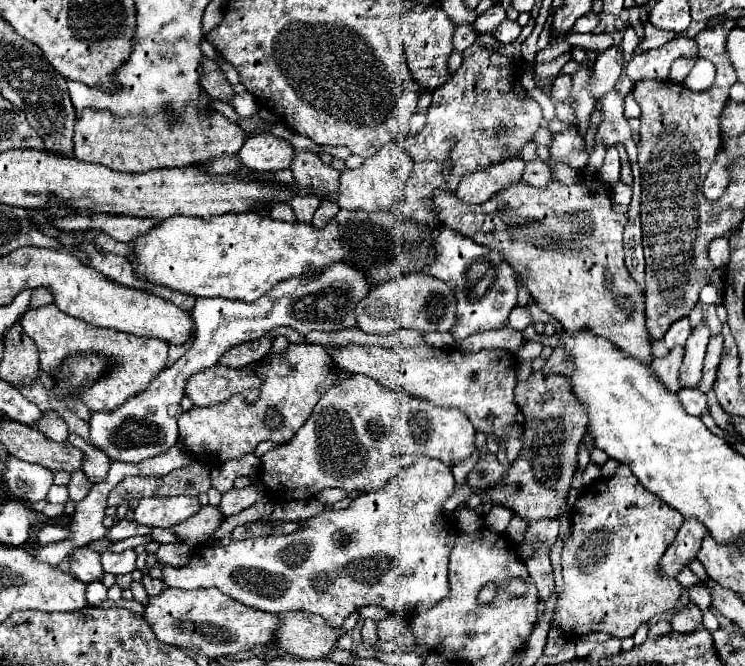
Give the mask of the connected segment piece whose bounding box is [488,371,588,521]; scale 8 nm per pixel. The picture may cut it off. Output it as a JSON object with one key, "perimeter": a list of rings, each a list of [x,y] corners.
{"perimeter":[[[542,371],[532,373],[526,381],[520,381],[514,389],[516,405],[524,413],[524,447],[514,461],[506,485],[496,485],[488,493],[492,497],[494,505],[506,505],[516,515],[528,521],[536,519],[556,519],[562,515],[562,509],[566,507],[568,491],[572,487],[572,477],[576,473],[576,449],[580,447],[580,441],[586,433],[586,407],[574,399],[574,393],[570,391],[570,379],[566,375],[546,375],[542,377]]]}

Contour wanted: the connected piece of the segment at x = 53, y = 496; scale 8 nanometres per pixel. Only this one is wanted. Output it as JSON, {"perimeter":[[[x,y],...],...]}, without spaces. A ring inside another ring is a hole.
{"perimeter":[[[52,485],[46,497],[48,503],[66,503],[68,501],[68,489],[60,487],[60,485]]]}

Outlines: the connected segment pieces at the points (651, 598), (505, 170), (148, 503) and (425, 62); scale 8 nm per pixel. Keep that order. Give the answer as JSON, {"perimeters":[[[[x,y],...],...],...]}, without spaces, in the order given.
{"perimeters":[[[[620,465],[614,477],[594,481],[572,509],[572,537],[562,549],[566,585],[558,595],[554,623],[566,635],[604,631],[626,639],[652,617],[672,613],[682,587],[676,579],[660,577],[656,565],[682,523],[682,513],[646,491],[626,465]]],[[[512,157],[502,163],[490,165],[488,169],[470,173],[462,179],[456,197],[464,203],[484,203],[486,199],[492,199],[498,191],[504,191],[504,187],[520,181],[524,165],[526,163],[522,161],[522,157]]],[[[152,497],[152,499],[142,499],[134,511],[134,521],[148,525],[148,527],[174,527],[188,519],[190,515],[198,513],[200,503],[196,497]]],[[[412,9],[406,15],[400,17],[400,43],[406,53],[412,77],[426,89],[434,91],[446,79],[450,77],[448,71],[448,57],[454,51],[452,47],[452,35],[454,35],[454,23],[442,9]]]]}

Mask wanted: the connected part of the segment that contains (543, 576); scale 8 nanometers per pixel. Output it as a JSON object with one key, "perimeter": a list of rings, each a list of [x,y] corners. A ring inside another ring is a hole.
{"perimeter":[[[534,549],[534,555],[526,561],[530,579],[536,583],[540,599],[548,599],[554,591],[554,575],[552,575],[552,565],[548,557],[548,549]]]}

